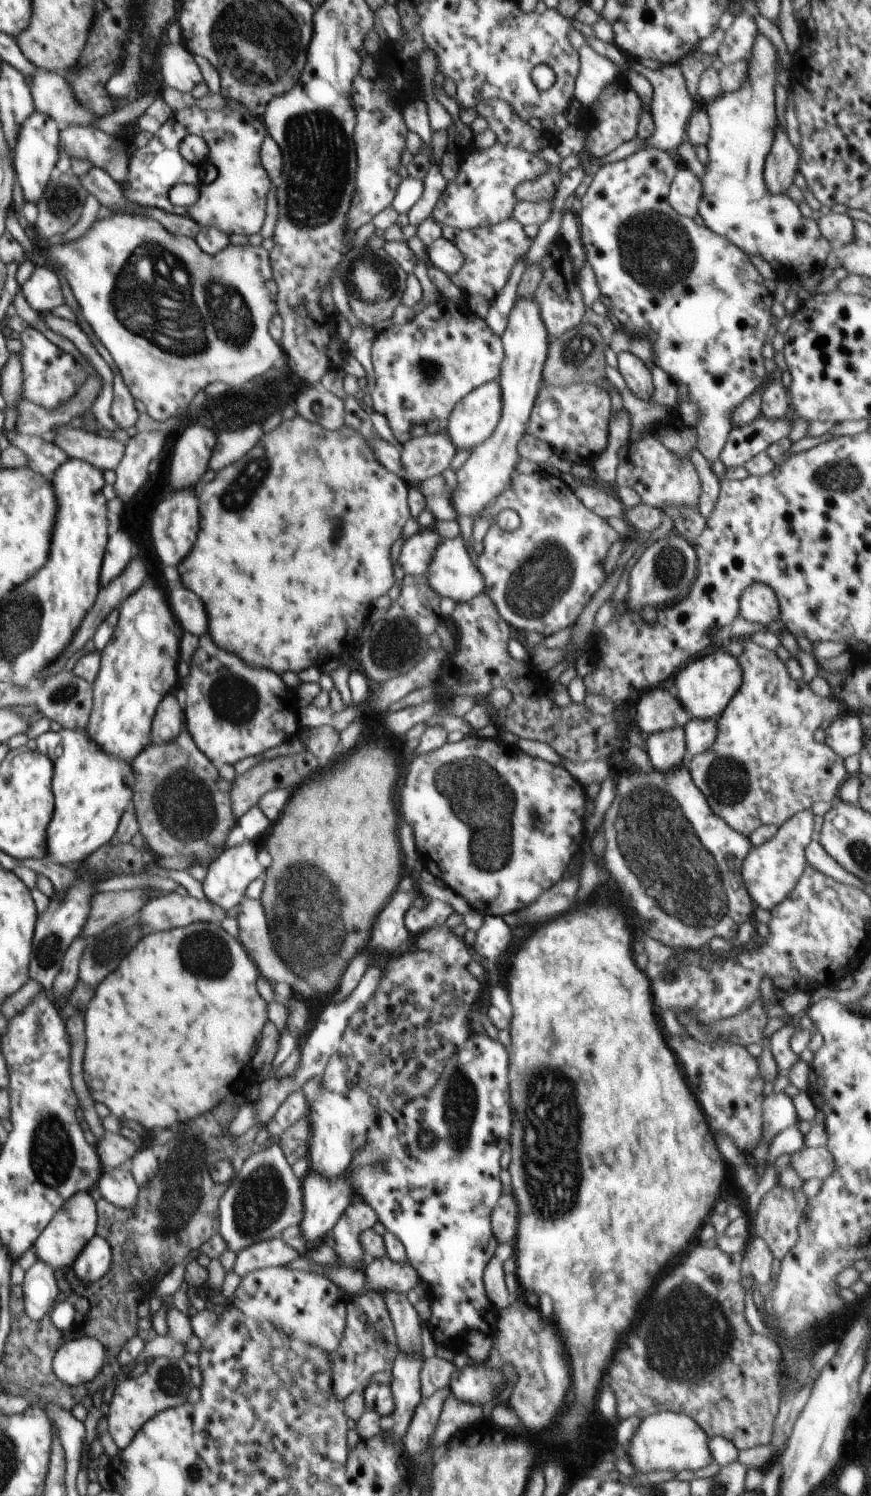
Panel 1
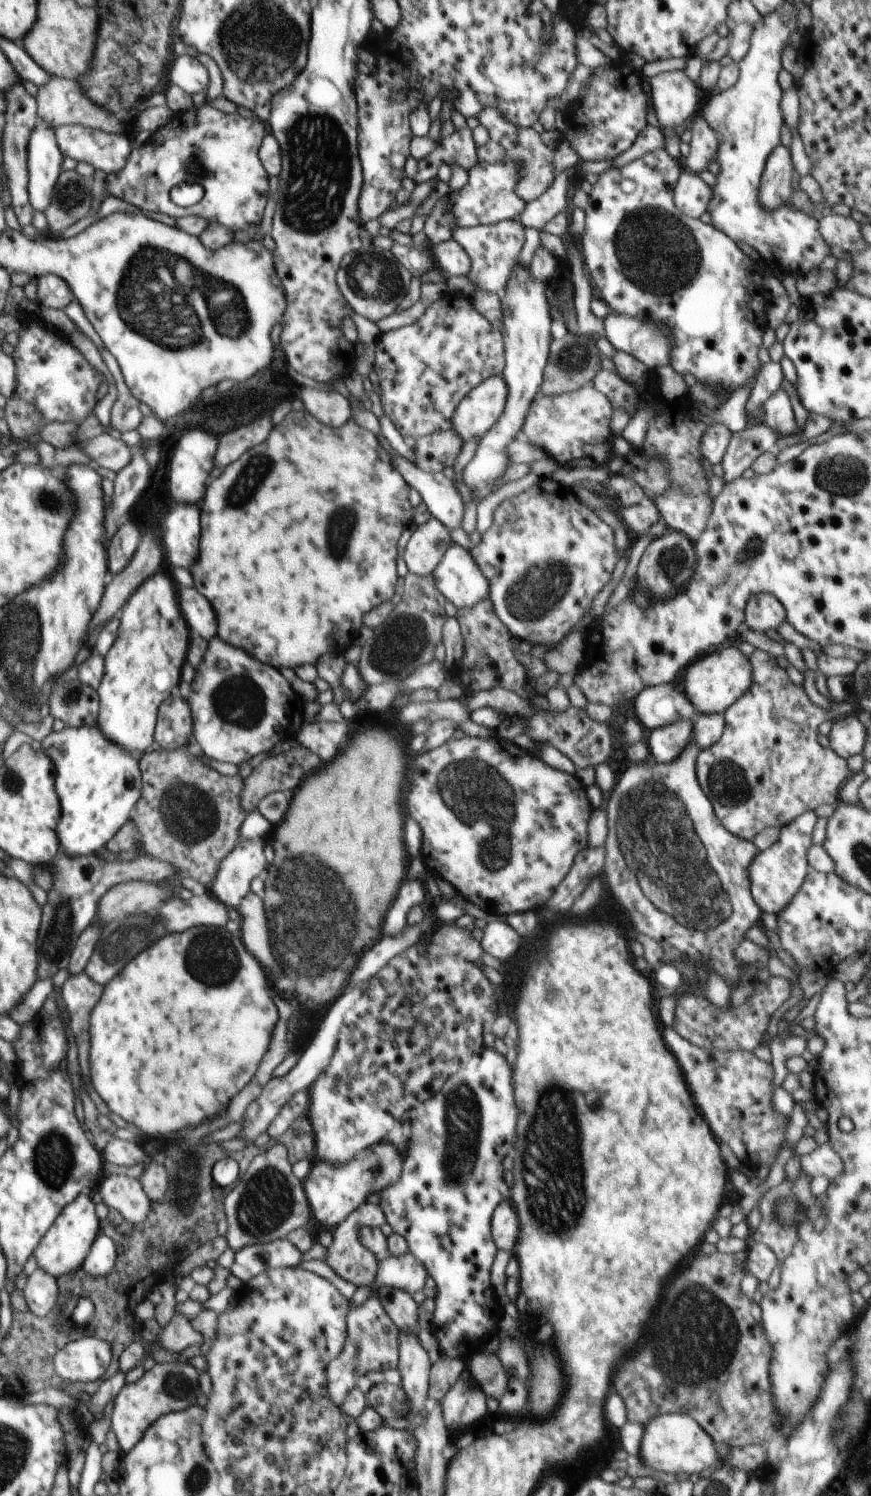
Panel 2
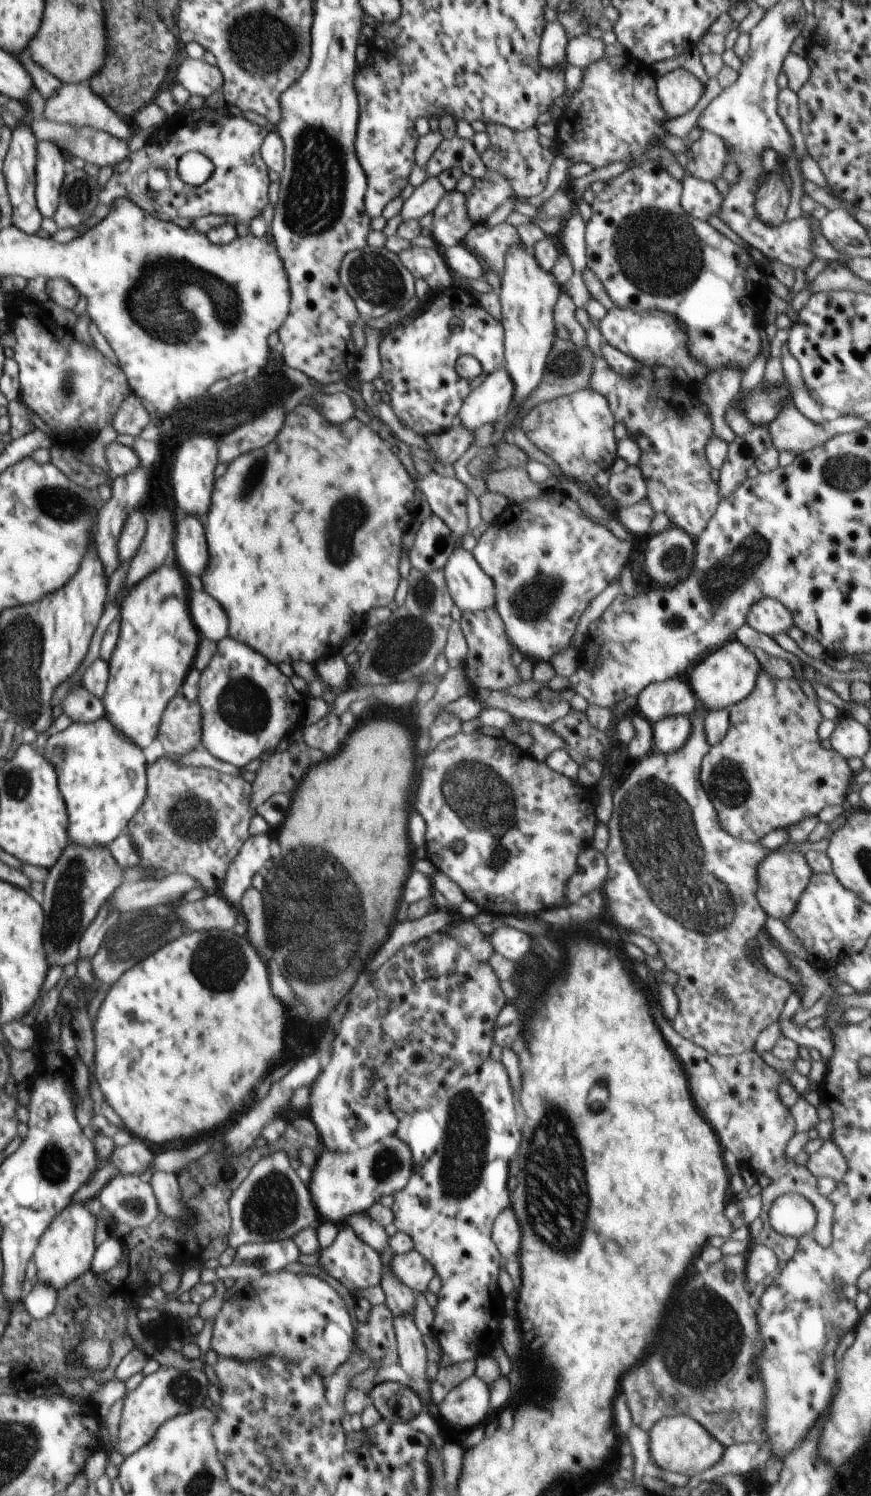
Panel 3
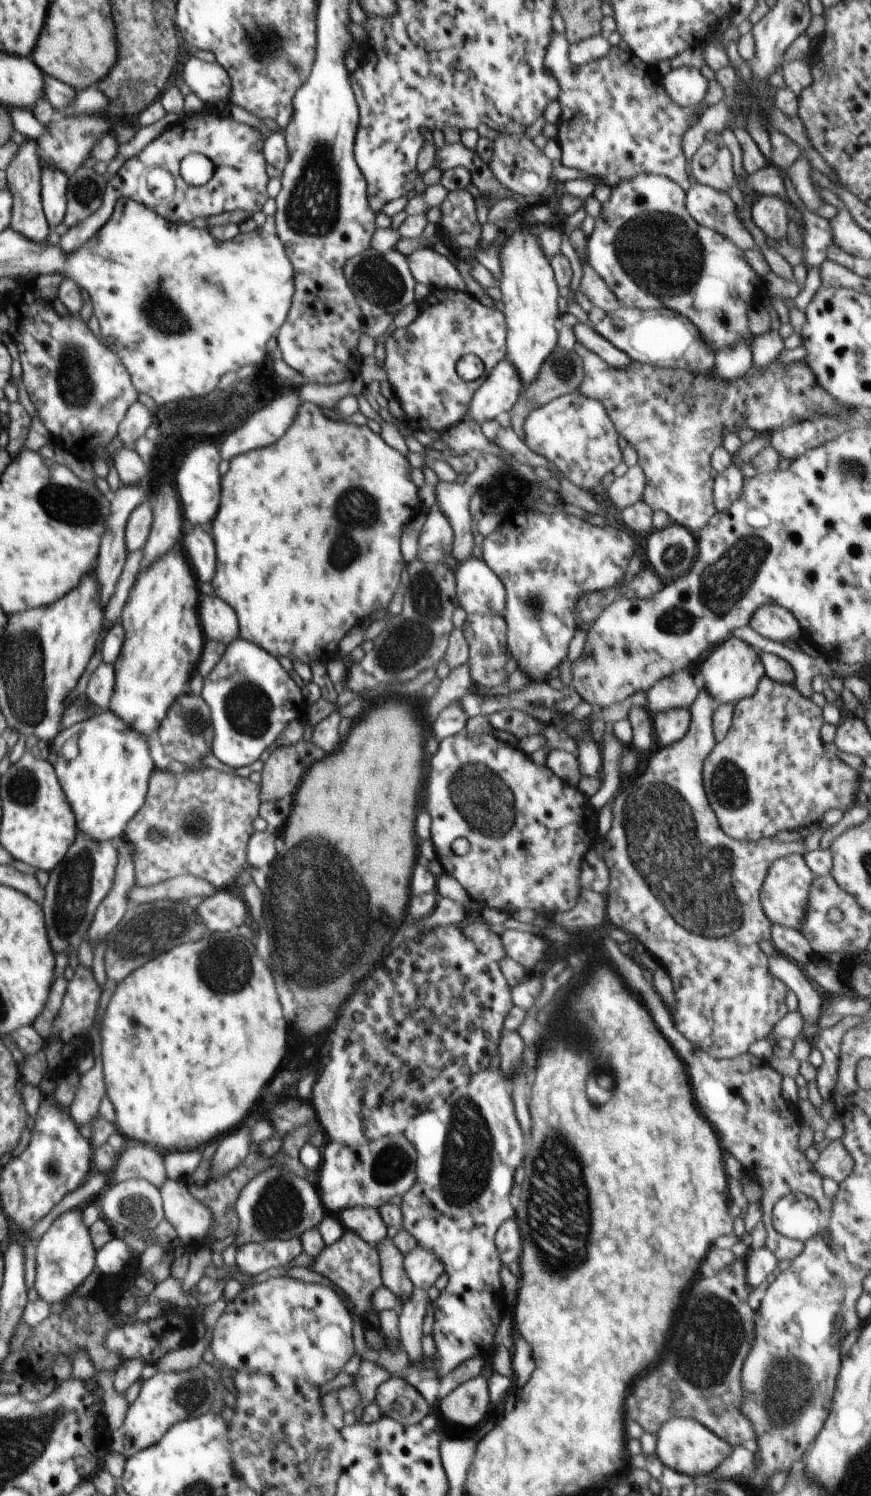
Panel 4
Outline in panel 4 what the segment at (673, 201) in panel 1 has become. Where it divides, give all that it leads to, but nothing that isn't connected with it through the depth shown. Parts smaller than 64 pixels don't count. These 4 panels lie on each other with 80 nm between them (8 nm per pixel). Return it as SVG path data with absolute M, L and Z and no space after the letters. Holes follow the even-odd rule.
M698 183L686 194L688 214L699 225L715 230L743 251L754 248L754 238L739 221L737 207L728 193Z

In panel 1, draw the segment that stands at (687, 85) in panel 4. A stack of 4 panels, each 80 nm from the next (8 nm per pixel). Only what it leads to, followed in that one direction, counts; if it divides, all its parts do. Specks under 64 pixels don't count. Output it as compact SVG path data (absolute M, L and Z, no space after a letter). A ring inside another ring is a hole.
M630 56L628 60L629 59L632 61L632 69L643 74L653 86L651 115L653 116L655 124L654 134L645 141L634 138L628 142L624 142L624 144L620 144L616 150L612 150L609 155L598 160L598 162L600 161L600 166L618 162L627 156L638 152L640 149L643 150L648 147L651 149L662 149L666 152L678 150L678 146L680 146L686 136L687 122L696 109L695 100L693 99L693 96L688 93L686 81L684 81L684 76L682 75L682 71L680 71L679 64L663 65L659 69L652 70L641 65L639 63L640 60L634 60L634 58L631 58Z

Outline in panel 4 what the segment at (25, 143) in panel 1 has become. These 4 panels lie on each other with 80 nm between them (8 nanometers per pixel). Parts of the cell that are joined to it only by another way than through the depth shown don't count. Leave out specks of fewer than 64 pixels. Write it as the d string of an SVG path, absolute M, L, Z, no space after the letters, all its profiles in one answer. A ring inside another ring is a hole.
M54 167L41 168L41 205L49 226L62 224L67 211L68 176Z

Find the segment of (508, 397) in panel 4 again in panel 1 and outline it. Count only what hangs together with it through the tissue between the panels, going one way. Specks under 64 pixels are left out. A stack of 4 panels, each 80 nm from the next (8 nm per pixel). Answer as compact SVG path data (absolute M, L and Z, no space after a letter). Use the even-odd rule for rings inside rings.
M491 380L480 385L462 397L452 409L447 424L447 432L455 447L469 452L483 443L494 431L502 414L503 392L499 380Z

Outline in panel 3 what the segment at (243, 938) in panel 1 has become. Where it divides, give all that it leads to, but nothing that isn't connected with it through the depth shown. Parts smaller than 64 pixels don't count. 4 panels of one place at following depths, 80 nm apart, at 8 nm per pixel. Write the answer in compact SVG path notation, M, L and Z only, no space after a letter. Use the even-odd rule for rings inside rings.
M250 887L238 904L243 922L247 926L246 938L256 948L262 948L264 942L266 942L266 926L264 926L262 902L260 891Z

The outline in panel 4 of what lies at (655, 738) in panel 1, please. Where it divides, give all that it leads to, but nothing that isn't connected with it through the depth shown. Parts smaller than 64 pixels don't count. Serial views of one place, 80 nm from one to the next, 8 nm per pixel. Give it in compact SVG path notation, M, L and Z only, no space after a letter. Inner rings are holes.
M688 708L668 709L653 716L656 745L659 748L678 742L687 732L691 723Z

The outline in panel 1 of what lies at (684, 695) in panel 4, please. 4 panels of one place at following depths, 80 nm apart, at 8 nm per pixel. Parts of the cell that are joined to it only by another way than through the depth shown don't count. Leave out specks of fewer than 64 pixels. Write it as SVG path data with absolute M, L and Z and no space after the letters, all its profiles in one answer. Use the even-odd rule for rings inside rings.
M655 687L648 690L636 706L636 724L648 736L683 728L692 718L690 712L668 690Z

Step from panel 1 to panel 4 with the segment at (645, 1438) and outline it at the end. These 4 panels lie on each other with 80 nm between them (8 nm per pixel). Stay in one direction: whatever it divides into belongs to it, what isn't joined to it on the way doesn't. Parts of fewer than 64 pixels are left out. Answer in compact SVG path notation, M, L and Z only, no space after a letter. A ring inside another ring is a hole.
M674 1417L672 1420L667 1420L656 1434L658 1442L655 1453L660 1460L666 1467L687 1475L689 1479L700 1474L710 1476L733 1451L733 1446L728 1441L716 1436L709 1428L692 1417Z

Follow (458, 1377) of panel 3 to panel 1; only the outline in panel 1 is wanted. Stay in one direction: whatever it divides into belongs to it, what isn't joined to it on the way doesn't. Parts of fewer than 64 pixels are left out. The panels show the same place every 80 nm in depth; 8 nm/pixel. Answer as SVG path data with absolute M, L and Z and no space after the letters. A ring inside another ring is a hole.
M437 1356L424 1360L421 1370L421 1395L428 1398L439 1390L449 1388L450 1376L456 1366L452 1361Z

